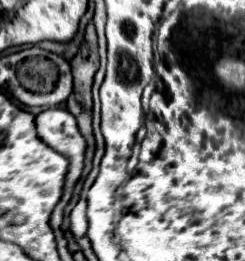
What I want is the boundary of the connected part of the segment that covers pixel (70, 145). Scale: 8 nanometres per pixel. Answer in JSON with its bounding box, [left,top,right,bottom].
[36,108,86,230]

